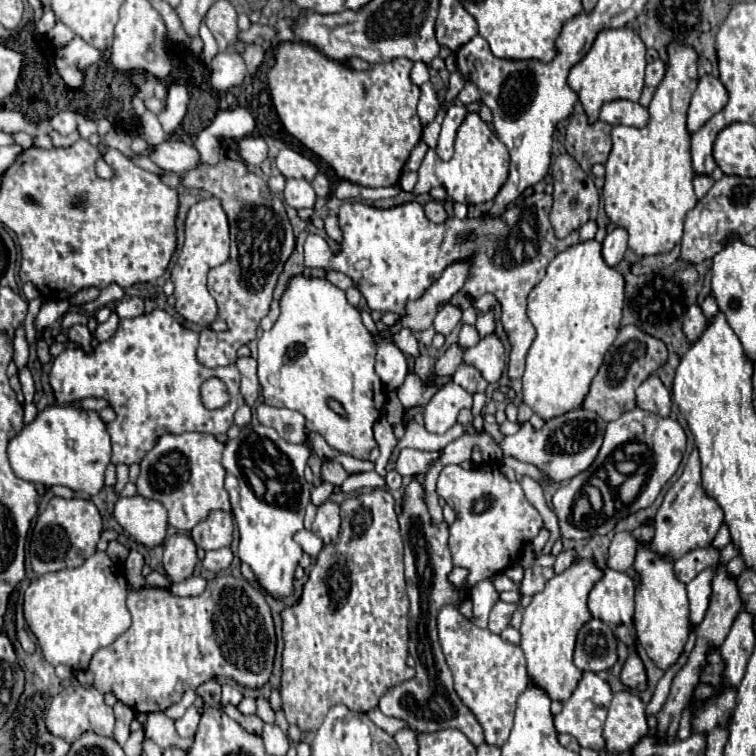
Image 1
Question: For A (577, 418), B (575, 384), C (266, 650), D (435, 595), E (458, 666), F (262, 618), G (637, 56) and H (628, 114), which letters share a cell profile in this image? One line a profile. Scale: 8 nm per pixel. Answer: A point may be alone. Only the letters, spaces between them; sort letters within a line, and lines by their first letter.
A
B
C F
D
E
G
H

